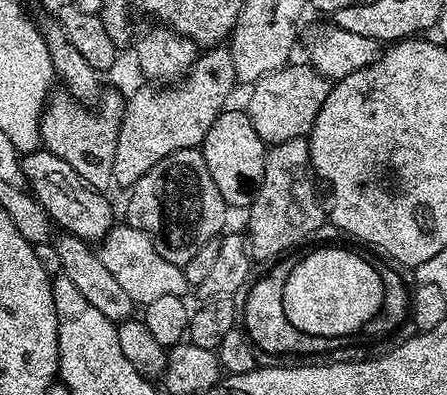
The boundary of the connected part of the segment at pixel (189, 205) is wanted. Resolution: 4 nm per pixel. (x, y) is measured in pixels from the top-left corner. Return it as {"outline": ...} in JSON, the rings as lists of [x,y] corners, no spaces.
{"outline":[[[196,148],[179,150],[154,164],[154,168],[150,168],[150,172],[142,176],[142,180],[130,187],[129,194],[132,195],[128,198],[127,225],[150,235],[154,240],[154,248],[158,248],[158,252],[162,252],[162,256],[166,256],[170,264],[181,268],[194,257],[198,248],[202,248],[202,244],[213,241],[225,229],[224,217],[230,214],[229,207],[225,206],[222,200],[222,192],[218,192],[214,180],[210,180],[210,168],[206,168],[203,153]]]}

